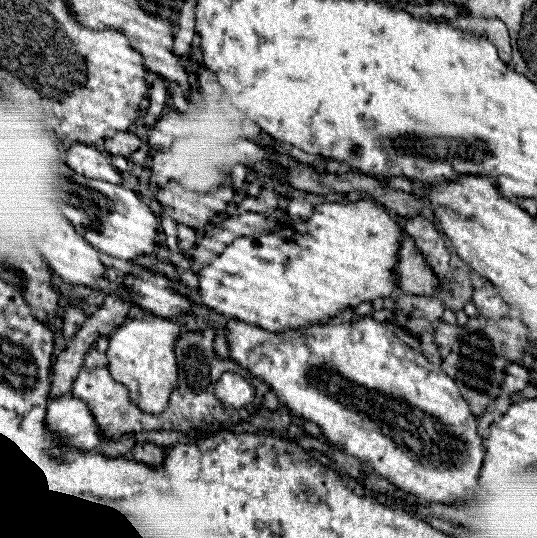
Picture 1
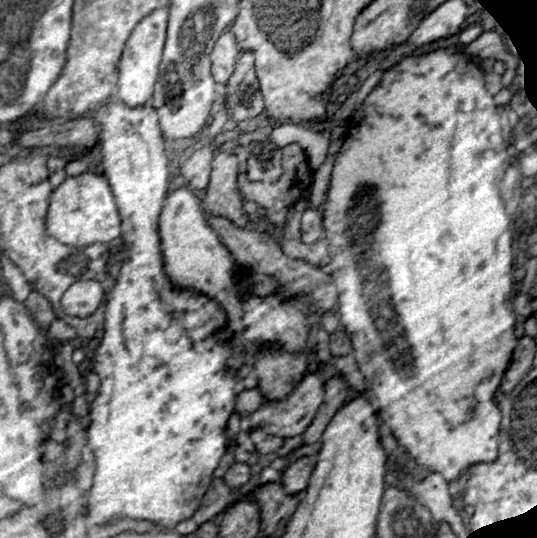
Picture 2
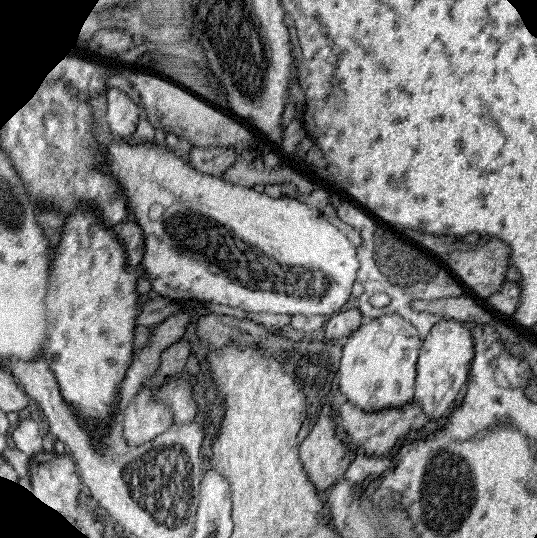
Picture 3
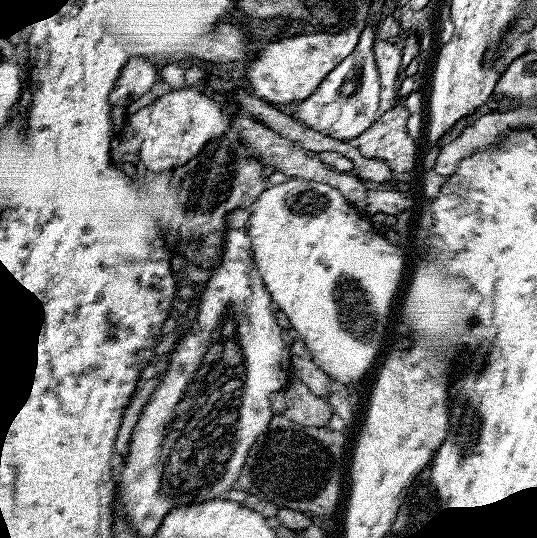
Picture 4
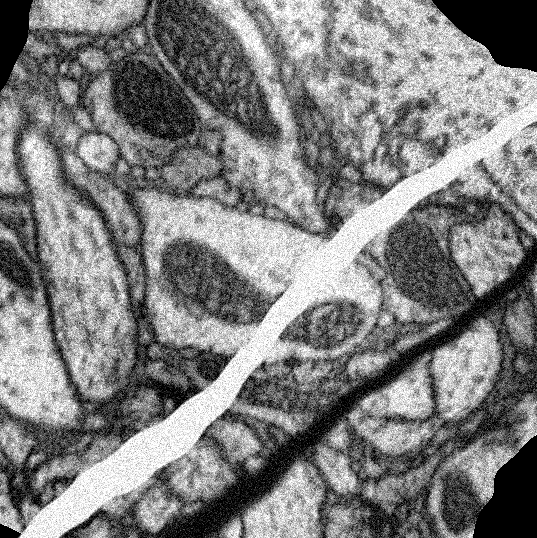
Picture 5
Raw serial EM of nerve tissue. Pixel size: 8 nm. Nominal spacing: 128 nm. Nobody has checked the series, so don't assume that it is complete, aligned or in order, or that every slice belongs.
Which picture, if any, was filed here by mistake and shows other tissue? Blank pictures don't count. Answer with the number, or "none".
none

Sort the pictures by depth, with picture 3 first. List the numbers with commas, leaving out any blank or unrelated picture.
3, 5, 4, 1, 2

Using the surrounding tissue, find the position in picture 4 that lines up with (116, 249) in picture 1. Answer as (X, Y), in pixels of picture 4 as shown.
(314, 101)

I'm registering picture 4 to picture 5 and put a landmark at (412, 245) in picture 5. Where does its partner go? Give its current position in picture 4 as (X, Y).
(198, 197)

